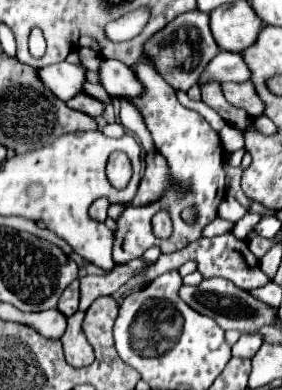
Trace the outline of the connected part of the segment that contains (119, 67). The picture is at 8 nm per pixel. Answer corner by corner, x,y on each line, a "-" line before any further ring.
103,59
99,73
101,73
101,83
109,95
135,99
135,95
143,93
143,83
135,79
135,71
131,71
131,67
119,63
117,59

